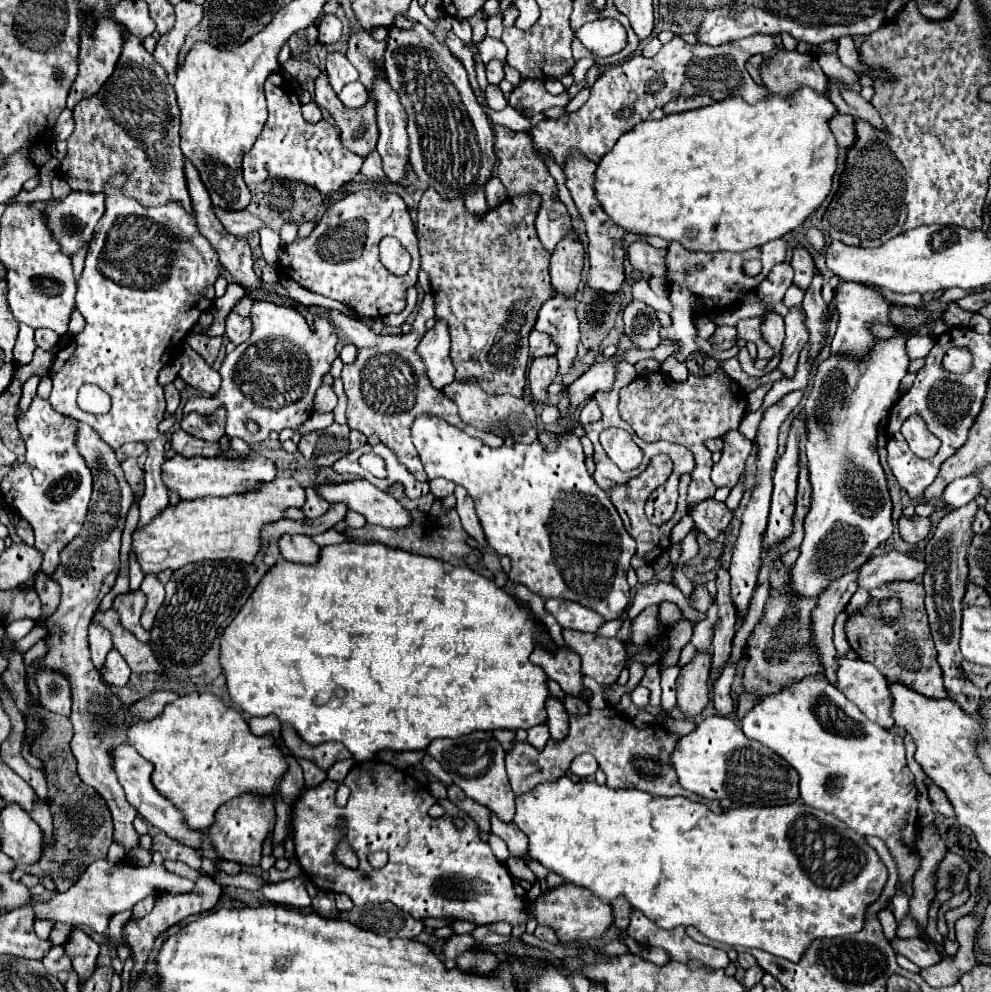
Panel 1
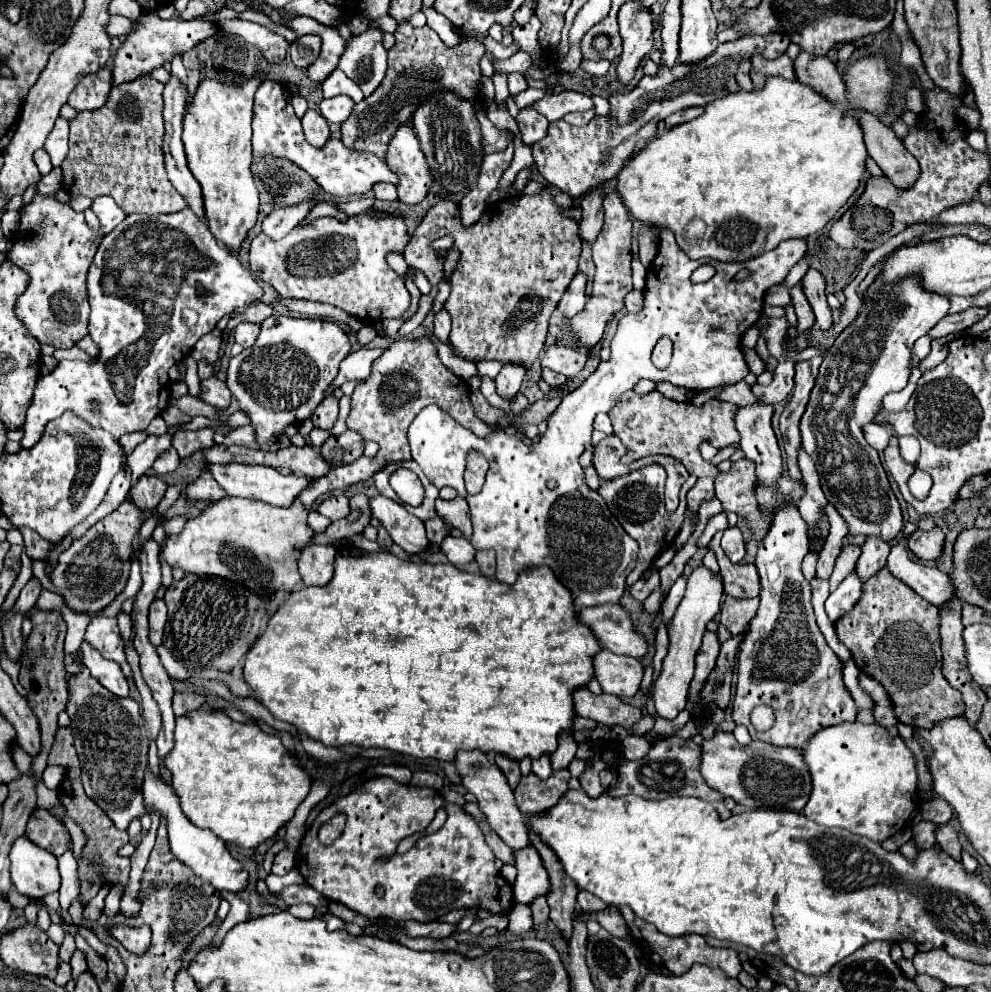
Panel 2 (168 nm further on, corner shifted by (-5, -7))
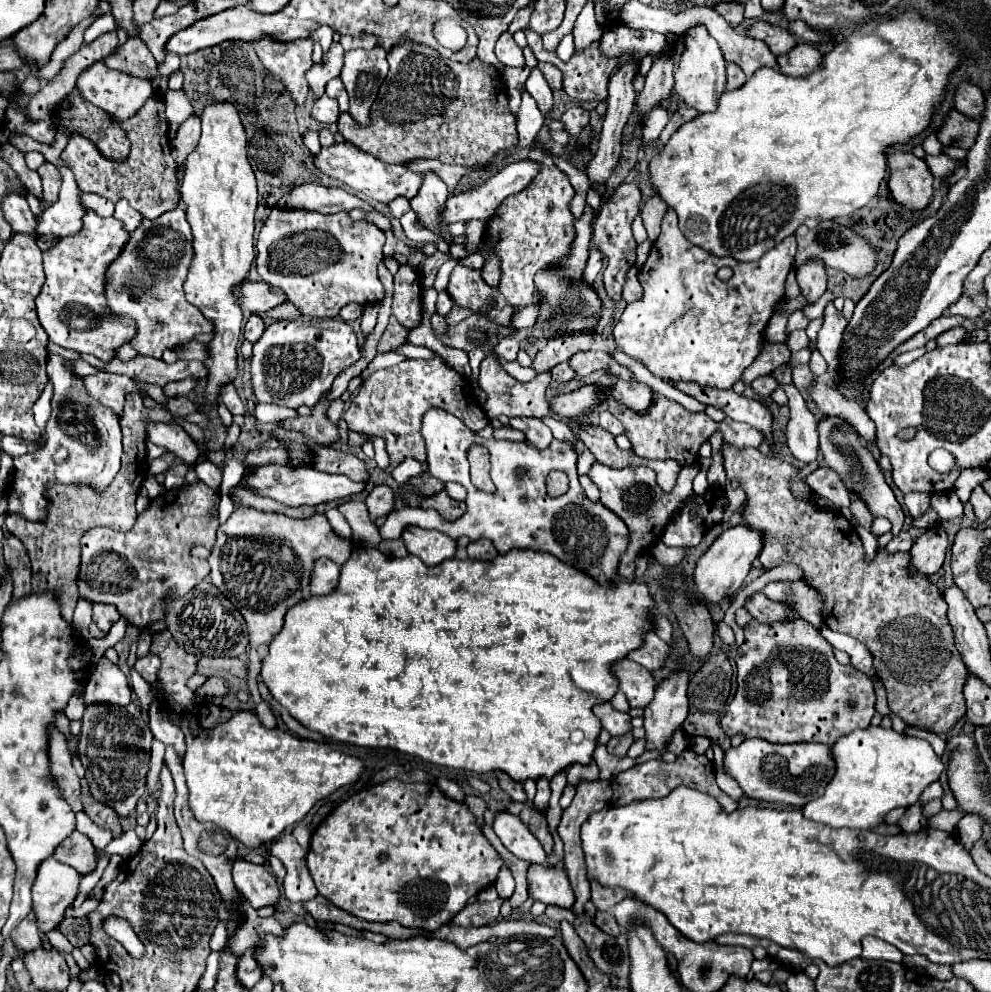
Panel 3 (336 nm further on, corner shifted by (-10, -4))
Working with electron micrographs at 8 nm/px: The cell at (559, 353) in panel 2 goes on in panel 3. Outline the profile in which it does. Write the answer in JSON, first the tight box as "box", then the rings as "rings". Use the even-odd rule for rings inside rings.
{"box":[568,350,634,380],"rings":[[[588,350],[588,352],[578,352],[574,354],[574,358],[568,360],[568,364],[572,366],[572,370],[578,374],[578,376],[588,376],[596,370],[606,370],[606,372],[612,372],[616,374],[618,378],[622,380],[632,380],[634,374],[620,366],[608,352],[598,352],[598,350]]]}

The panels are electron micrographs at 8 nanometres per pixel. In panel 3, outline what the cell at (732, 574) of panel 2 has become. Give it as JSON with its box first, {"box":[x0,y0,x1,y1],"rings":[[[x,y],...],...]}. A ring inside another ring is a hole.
{"box":[744,592,786,622],"rings":[[[756,592],[752,594],[748,600],[746,600],[746,606],[744,606],[756,620],[762,620],[762,622],[778,622],[778,620],[784,620],[786,618],[786,610],[780,602],[774,602],[770,598],[764,596],[764,592]]]}

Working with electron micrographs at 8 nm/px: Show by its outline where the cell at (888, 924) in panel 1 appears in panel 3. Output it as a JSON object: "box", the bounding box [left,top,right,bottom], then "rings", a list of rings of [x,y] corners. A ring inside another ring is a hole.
{"box":[862,938,904,962],"rings":[[[864,938],[862,946],[864,946],[862,958],[866,958],[866,960],[902,962],[902,958],[904,958],[904,954],[896,946],[890,946],[888,942],[882,942],[880,938]]]}

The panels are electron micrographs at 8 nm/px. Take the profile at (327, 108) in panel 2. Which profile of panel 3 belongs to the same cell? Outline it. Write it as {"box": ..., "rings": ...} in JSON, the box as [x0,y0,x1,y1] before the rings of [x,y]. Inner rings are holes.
{"box":[312,96,340,126],"rings":[[[322,96],[316,100],[314,108],[312,108],[312,116],[322,122],[324,126],[330,126],[334,122],[338,122],[338,116],[340,116],[340,108],[338,108],[338,102],[334,98],[328,98],[328,96]]]}

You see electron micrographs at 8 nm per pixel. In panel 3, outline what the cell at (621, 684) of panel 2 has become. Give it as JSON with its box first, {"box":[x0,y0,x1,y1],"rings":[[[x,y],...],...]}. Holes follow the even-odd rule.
{"box":[612,658,656,708],"rings":[[[622,658],[612,664],[612,674],[618,678],[618,688],[626,694],[632,708],[646,708],[654,698],[656,680],[636,662]]]}

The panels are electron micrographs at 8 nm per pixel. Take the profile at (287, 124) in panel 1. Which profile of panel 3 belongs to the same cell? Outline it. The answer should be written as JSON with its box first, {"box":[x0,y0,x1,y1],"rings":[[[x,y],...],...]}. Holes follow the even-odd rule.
{"box":[312,142,422,202],"rings":[[[336,142],[330,148],[322,148],[318,154],[312,156],[314,166],[326,174],[328,178],[334,178],[338,182],[342,182],[344,186],[368,196],[370,200],[376,202],[390,202],[396,196],[406,196],[412,198],[418,188],[422,186],[422,176],[416,172],[410,172],[406,166],[396,166],[396,164],[386,164],[380,158],[360,150],[358,146],[350,144],[350,142]]]}

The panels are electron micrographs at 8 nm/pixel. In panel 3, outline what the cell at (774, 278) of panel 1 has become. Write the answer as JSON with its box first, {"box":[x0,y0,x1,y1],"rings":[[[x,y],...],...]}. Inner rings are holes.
{"box":[796,220,876,278],"rings":[[[830,220],[830,222],[822,222],[816,228],[806,228],[800,226],[796,230],[796,240],[798,240],[798,252],[796,252],[796,266],[806,264],[808,260],[822,260],[828,268],[834,270],[844,270],[848,274],[854,274],[858,278],[864,278],[866,274],[870,274],[876,266],[876,254],[874,248],[870,246],[868,240],[860,238],[858,234],[854,234],[850,228]]]}

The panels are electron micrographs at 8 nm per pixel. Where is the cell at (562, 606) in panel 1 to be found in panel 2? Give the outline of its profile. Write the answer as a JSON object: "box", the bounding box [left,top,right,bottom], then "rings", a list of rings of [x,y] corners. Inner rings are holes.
{"box":[579,605,647,659],"rings":[[[595,605],[579,613],[579,619],[601,637],[601,645],[617,655],[641,659],[647,653],[647,641],[635,631],[629,613],[621,605]]]}

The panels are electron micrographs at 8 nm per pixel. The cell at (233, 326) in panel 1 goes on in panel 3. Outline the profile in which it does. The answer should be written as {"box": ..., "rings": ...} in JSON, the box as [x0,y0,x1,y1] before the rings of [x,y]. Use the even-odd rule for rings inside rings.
{"box":[244,314,266,344],"rings":[[[252,314],[252,316],[248,318],[246,326],[244,326],[244,338],[246,338],[248,342],[252,342],[252,344],[254,344],[254,342],[256,342],[256,340],[262,336],[264,328],[266,328],[266,324],[264,324],[262,316],[258,316],[258,314]]]}

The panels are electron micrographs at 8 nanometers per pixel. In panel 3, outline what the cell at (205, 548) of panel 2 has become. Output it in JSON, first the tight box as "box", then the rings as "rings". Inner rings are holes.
{"box":[208,506,352,652],"rings":[[[236,506],[232,516],[220,524],[216,544],[208,556],[210,564],[210,580],[218,590],[238,602],[238,610],[248,622],[250,634],[250,652],[256,652],[256,646],[268,644],[282,628],[284,614],[300,600],[310,596],[308,584],[312,576],[312,566],[316,558],[330,558],[336,564],[344,564],[350,556],[352,542],[342,540],[334,534],[332,526],[328,524],[326,516],[316,512],[312,518],[288,518],[278,512],[262,512],[256,508]]]}

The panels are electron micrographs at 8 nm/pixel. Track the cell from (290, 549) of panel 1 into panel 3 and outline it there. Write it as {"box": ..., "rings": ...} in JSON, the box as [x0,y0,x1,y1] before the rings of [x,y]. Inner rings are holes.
{"box":[310,558,340,594],"rings":[[[324,558],[316,560],[312,580],[310,580],[310,592],[312,594],[330,594],[338,584],[338,576],[340,576],[340,568],[336,562],[324,560]]]}

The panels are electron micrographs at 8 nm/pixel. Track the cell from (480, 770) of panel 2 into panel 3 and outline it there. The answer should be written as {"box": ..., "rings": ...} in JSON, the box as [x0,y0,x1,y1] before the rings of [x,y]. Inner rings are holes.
{"box":[494,810,546,864],"rings":[[[508,810],[496,812],[494,816],[494,832],[502,840],[502,844],[518,858],[534,862],[534,864],[544,864],[546,862],[546,852],[542,850],[540,842],[534,838],[534,834],[526,828],[526,824],[520,820],[520,816],[510,814]]]}

